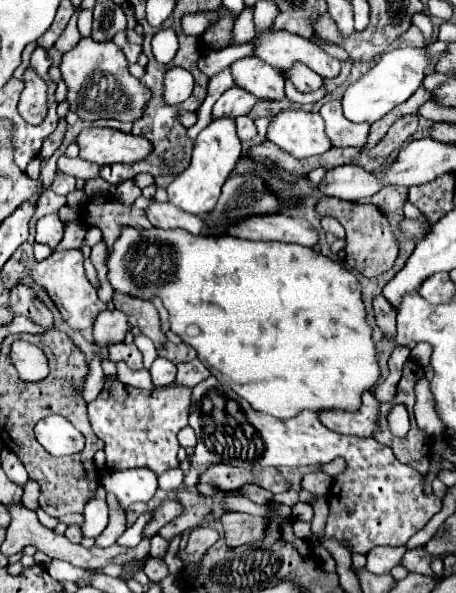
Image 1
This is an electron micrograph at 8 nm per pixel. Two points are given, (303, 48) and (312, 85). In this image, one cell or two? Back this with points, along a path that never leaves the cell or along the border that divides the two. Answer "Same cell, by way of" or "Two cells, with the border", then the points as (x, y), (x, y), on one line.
Two cells, with the border (283, 72), (289, 70), (295, 62), (302, 62), (310, 67), (312, 71), (315, 71), (323, 80)

